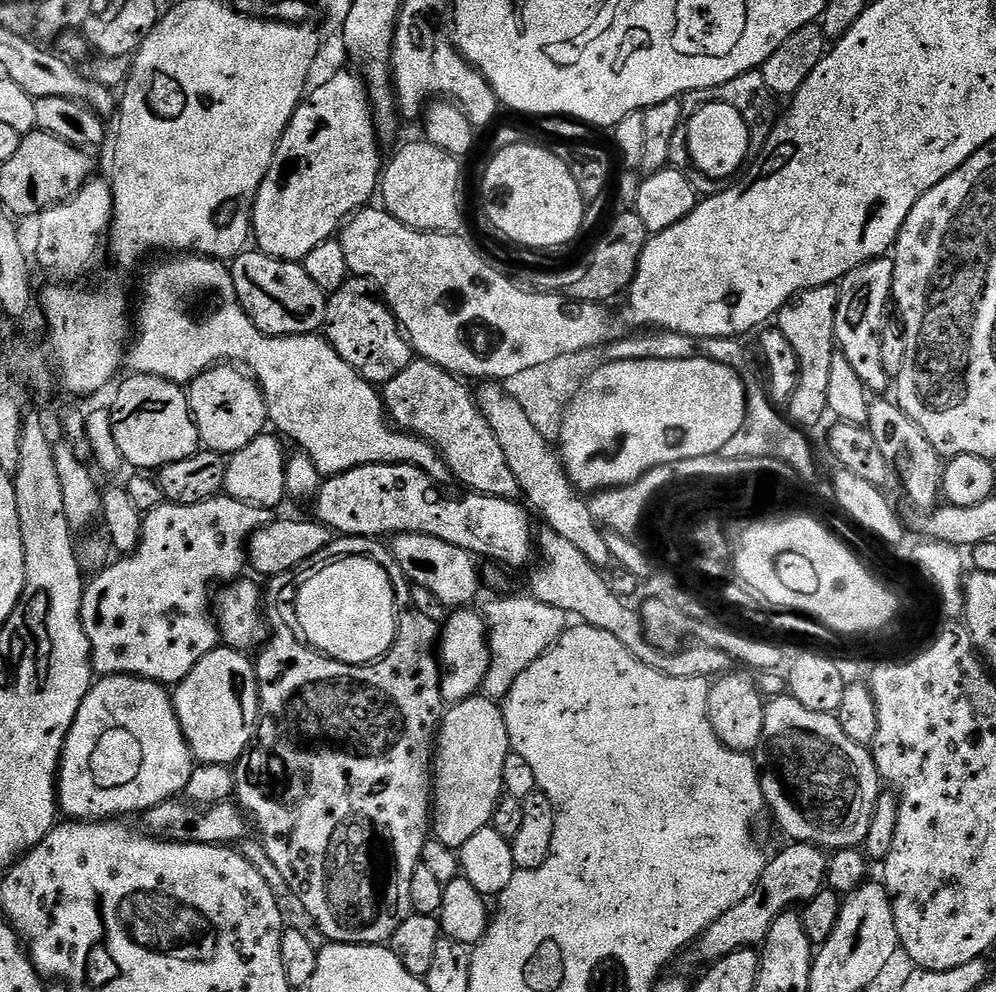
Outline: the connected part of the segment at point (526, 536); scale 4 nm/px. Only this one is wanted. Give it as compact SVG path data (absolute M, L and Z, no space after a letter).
M367 464L354 470L346 470L337 476L327 477L314 497L316 503L314 516L319 523L342 536L384 538L384 535L387 537L389 534L402 532L426 534L430 538L442 538L442 542L450 542L450 546L458 546L471 552L473 557L485 556L486 559L492 560L488 562L495 562L505 569L524 567L527 569L538 552L534 528L532 532L533 513L516 498L487 496L471 490L463 494L465 496L451 496L433 476L413 464Z

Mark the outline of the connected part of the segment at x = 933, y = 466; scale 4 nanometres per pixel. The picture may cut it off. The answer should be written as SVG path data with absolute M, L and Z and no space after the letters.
M872 398L868 402L867 428L878 442L878 450L887 458L889 465L900 475L900 484L908 500L916 508L931 510L937 507L942 496L945 461L926 442L926 434L907 416L892 398Z

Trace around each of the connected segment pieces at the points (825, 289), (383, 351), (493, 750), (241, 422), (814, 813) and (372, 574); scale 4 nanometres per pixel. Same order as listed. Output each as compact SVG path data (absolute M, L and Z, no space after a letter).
M836 284L811 288L798 293L797 296L791 296L780 307L774 320L775 327L780 328L782 334L786 334L786 342L790 342L794 354L798 356L798 382L788 399L786 416L801 430L809 430L808 428L814 427L823 416L829 415L826 398L830 383L830 358L838 350L834 318L838 310L839 297L840 290Z
M350 278L328 296L324 319L326 339L332 348L361 378L373 386L383 386L402 374L414 359L414 349L396 323L391 308L384 303L380 289L371 280Z
M483 694L451 705L440 721L434 745L434 787L430 828L435 839L459 850L478 830L489 827L494 806L505 795L502 766L510 751L503 707Z
M221 362L206 369L187 385L186 391L200 443L209 452L231 454L242 450L242 446L250 446L254 438L261 436L269 423L268 407L259 384L247 371L231 363Z
M790 694L771 697L764 705L762 738L754 749L760 770L760 785L767 811L780 823L787 839L802 844L815 844L825 850L860 848L870 830L870 818L882 791L880 772L871 751L865 745L846 738L839 719L831 712L806 710Z
M345 556L325 563L299 585L299 590L294 611L306 622L306 626L314 630L322 652L331 660L354 665L360 660L365 660L366 663L374 664L392 649L396 631L392 628L391 617L398 610L398 605L392 589L392 578L382 566L378 566L378 562L361 556Z

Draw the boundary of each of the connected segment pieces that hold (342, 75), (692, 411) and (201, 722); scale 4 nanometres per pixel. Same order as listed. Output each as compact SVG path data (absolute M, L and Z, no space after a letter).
M336 72L329 80L324 80L316 89L309 91L300 105L296 108L296 113L290 118L286 130L276 147L274 158L270 162L270 170L266 170L266 178L262 178L262 186L256 195L256 201L252 207L252 236L254 244L259 251L265 252L267 256L273 256L279 260L291 260L293 262L302 262L314 246L322 242L333 239L339 233L342 225L351 218L354 213L360 211L369 203L368 200L373 195L377 195L378 189L382 183L382 160L380 164L380 148L376 145L378 133L374 121L372 106L368 102L368 85L364 83L363 75L352 72Z
M629 358L629 360L616 360L613 364L605 362L586 378L564 412L558 435L560 459L564 461L564 469L568 477L572 479L573 486L581 493L593 494L601 489L621 488L625 484L633 484L655 467L676 466L680 460L697 459L699 456L714 456L720 453L722 446L742 427L742 422L747 416L747 396L748 393L743 382L740 381L740 375L730 366L719 364L714 360L693 358L680 361L660 361Z
M218 646L210 654L206 654L206 658L202 658L202 662L198 662L198 666L194 666L194 670L190 670L190 674L186 674L186 678L181 684L175 685L172 704L176 708L176 717L180 723L182 734L188 743L188 749L190 749L193 757L195 757L199 763L227 764L229 766L235 765L236 761L248 751L256 735L256 722L260 718L260 691L256 685L256 665L247 655L245 655L245 653L237 652L232 648L227 648L225 646Z

